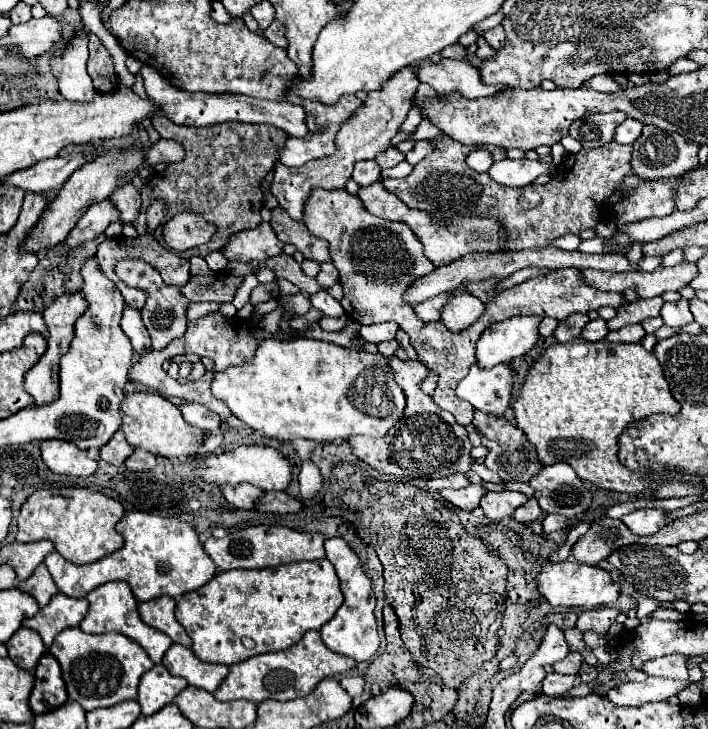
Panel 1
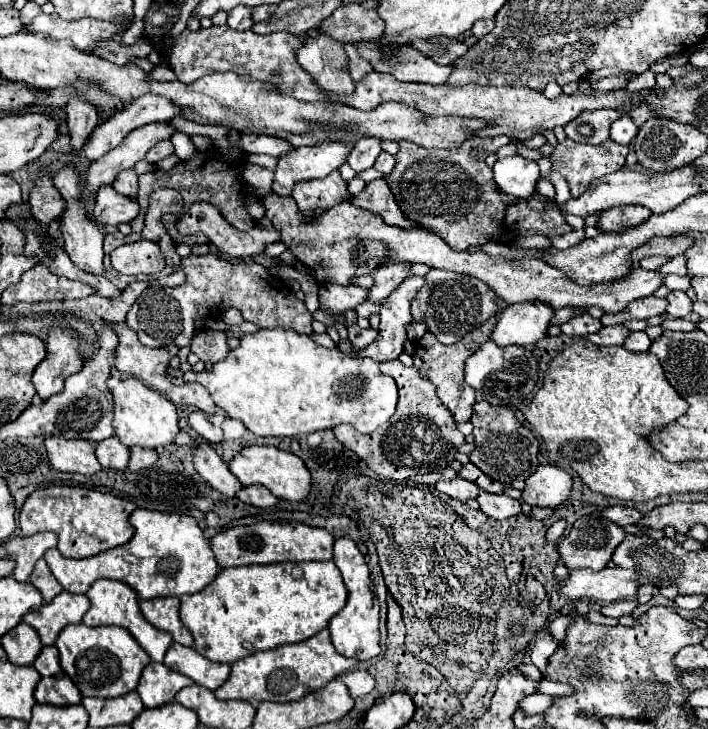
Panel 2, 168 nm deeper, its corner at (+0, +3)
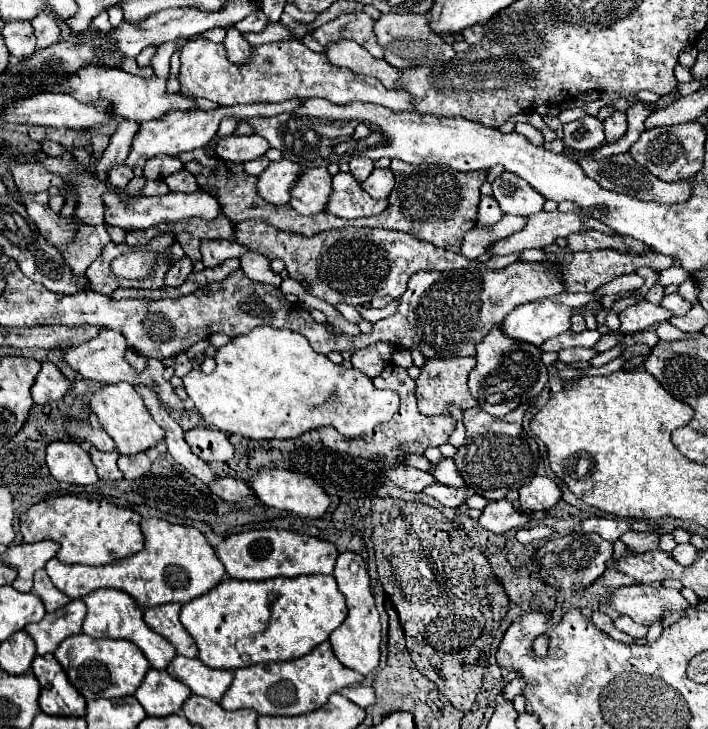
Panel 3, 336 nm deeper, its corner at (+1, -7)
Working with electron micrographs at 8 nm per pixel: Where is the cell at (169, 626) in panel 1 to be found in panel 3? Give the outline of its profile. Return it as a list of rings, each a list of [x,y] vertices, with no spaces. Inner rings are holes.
[[[162,604],[162,606],[154,606],[154,608],[146,608],[144,622],[154,632],[164,636],[176,648],[178,654],[182,654],[186,658],[196,658],[198,648],[196,648],[194,638],[180,624],[180,608],[182,608],[180,604]]]

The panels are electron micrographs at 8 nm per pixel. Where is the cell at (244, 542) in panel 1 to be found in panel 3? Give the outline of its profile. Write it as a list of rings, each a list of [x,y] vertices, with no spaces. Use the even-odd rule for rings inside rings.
[[[250,530],[232,534],[216,546],[216,556],[222,560],[226,574],[236,580],[268,580],[278,576],[298,574],[332,574],[338,550],[328,540],[310,538],[290,530]]]

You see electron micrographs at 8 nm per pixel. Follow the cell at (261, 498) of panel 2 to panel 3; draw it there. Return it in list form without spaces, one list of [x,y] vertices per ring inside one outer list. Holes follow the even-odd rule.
[[[218,478],[214,480],[214,484],[210,484],[210,490],[224,502],[232,502],[232,504],[254,496],[250,486],[244,480],[236,480],[236,478]]]

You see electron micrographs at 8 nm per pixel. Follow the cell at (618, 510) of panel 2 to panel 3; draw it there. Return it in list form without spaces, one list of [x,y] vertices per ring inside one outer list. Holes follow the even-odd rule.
[[[600,516],[584,520],[584,522],[580,524],[580,528],[582,528],[584,532],[596,532],[596,534],[600,534],[604,540],[608,540],[608,542],[614,542],[614,540],[618,540],[624,532],[632,530],[630,522],[624,520],[624,518],[600,518]]]

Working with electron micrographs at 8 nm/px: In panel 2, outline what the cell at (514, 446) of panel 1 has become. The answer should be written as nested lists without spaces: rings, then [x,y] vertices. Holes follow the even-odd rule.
[[[475,402],[473,406],[473,444],[475,450],[469,452],[469,460],[489,478],[495,478],[503,484],[511,484],[513,480],[527,480],[533,470],[539,466],[539,440],[535,434],[525,428],[509,406],[491,406],[487,402]]]

